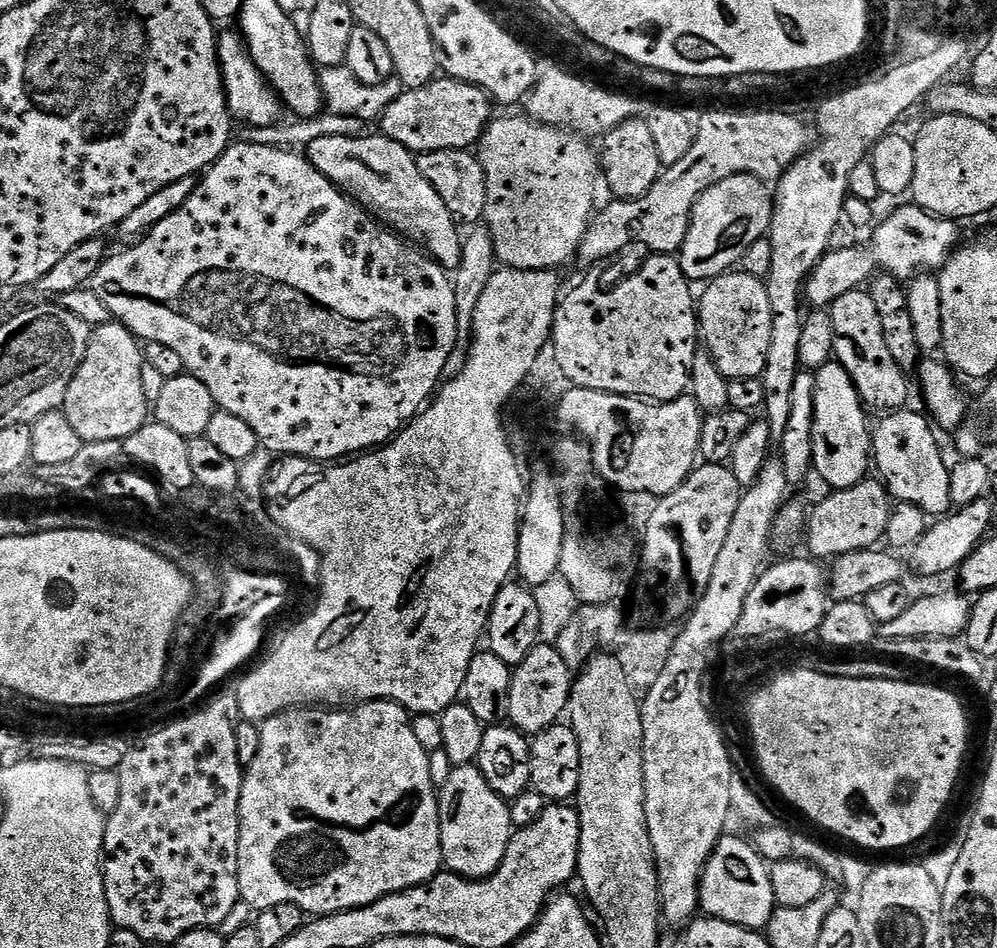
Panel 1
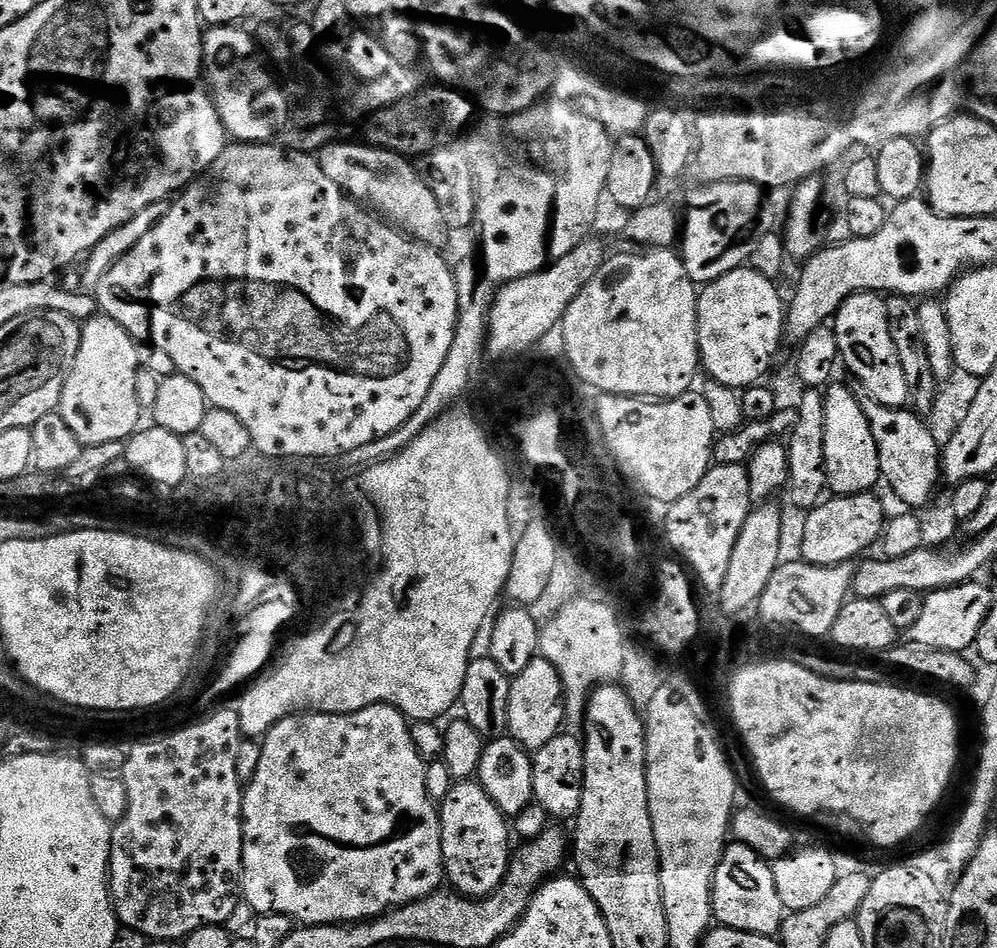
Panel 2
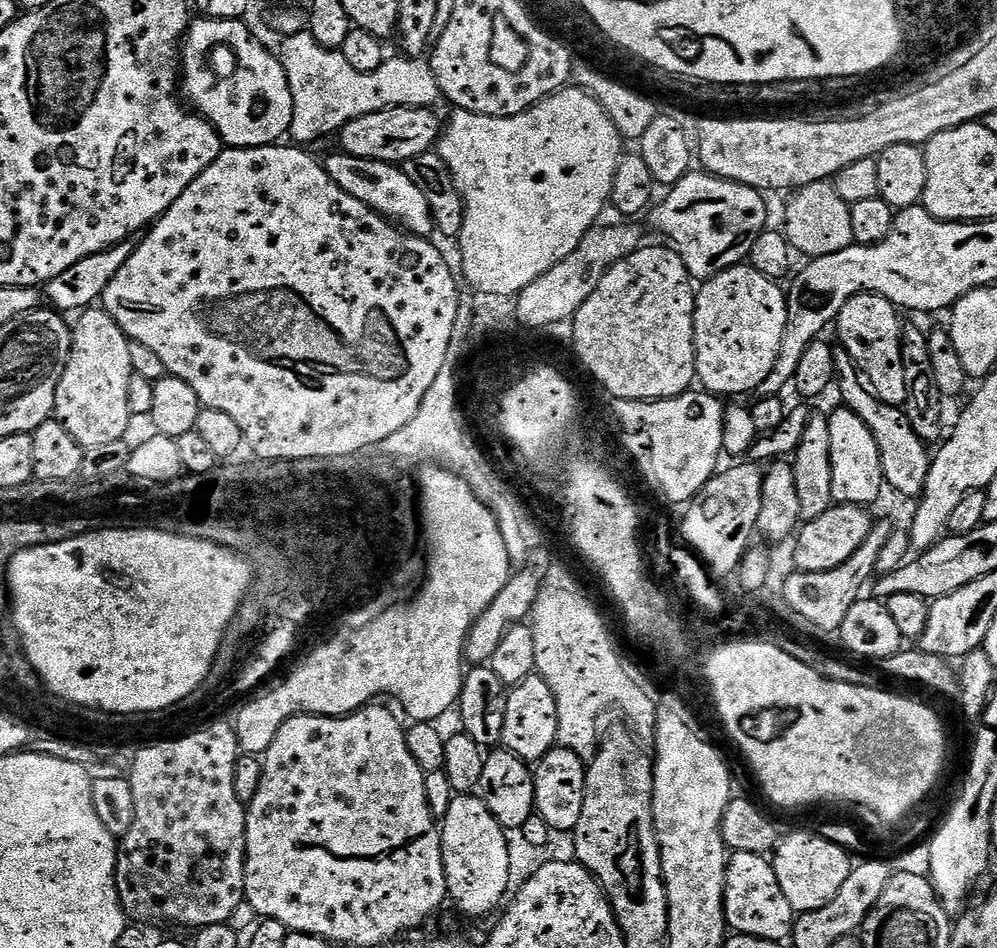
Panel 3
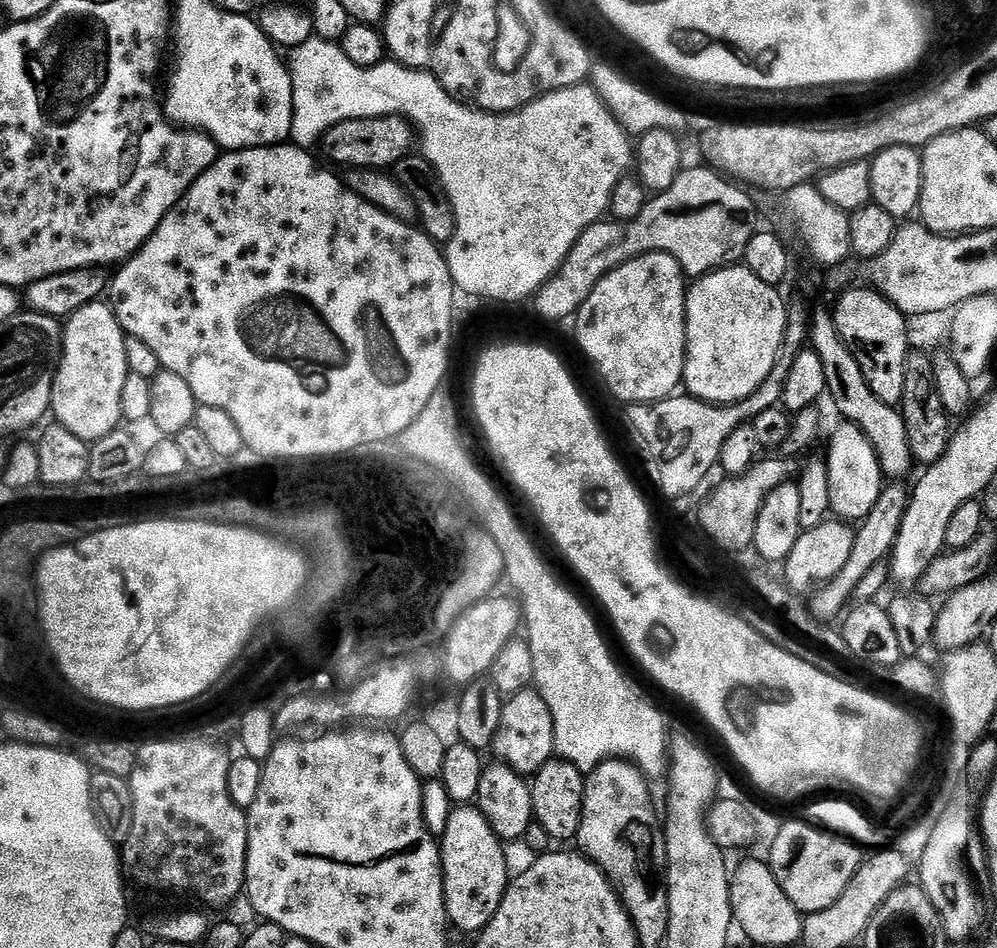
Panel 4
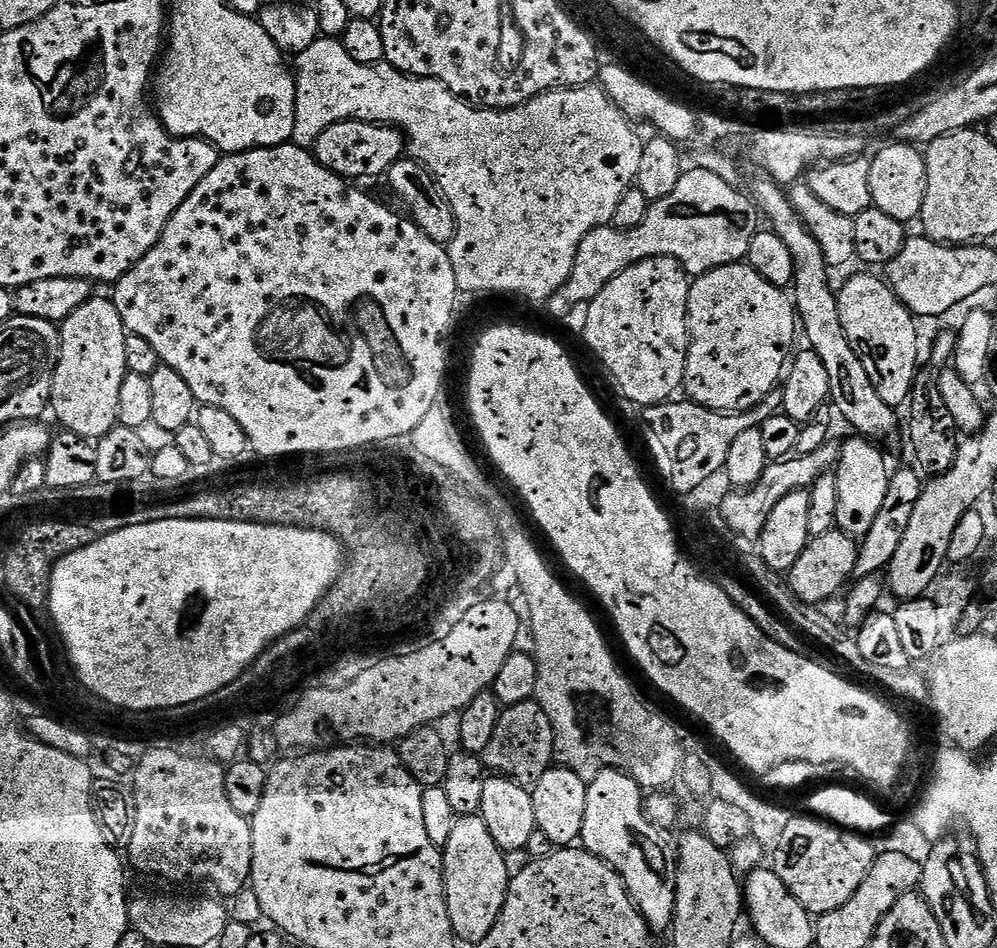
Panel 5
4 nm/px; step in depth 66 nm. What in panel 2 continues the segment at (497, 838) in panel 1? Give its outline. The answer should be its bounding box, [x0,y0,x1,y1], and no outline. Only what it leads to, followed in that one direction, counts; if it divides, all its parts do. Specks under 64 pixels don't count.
[438,779,510,898]

